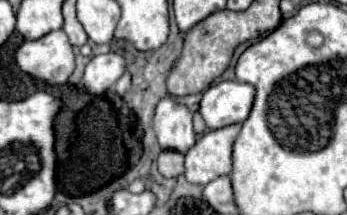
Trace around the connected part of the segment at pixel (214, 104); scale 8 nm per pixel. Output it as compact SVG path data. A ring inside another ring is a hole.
M222 81L212 85L200 101L200 113L208 129L220 129L242 123L250 115L254 103L254 87L240 81Z

